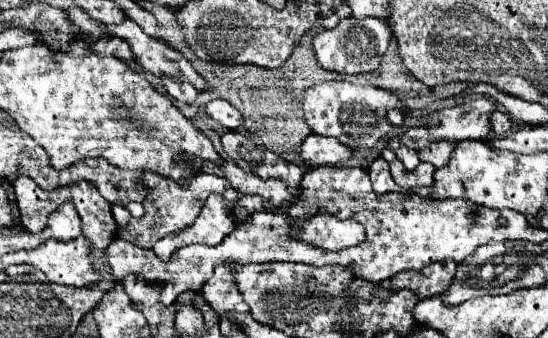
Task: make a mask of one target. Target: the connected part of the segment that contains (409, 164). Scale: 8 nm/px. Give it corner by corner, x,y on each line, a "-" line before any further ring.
401,146
401,148
397,150
397,158
403,162
403,166
405,166
407,170
415,170
415,166
421,162
421,160
419,160
419,154
417,154
413,148
407,148
407,146

